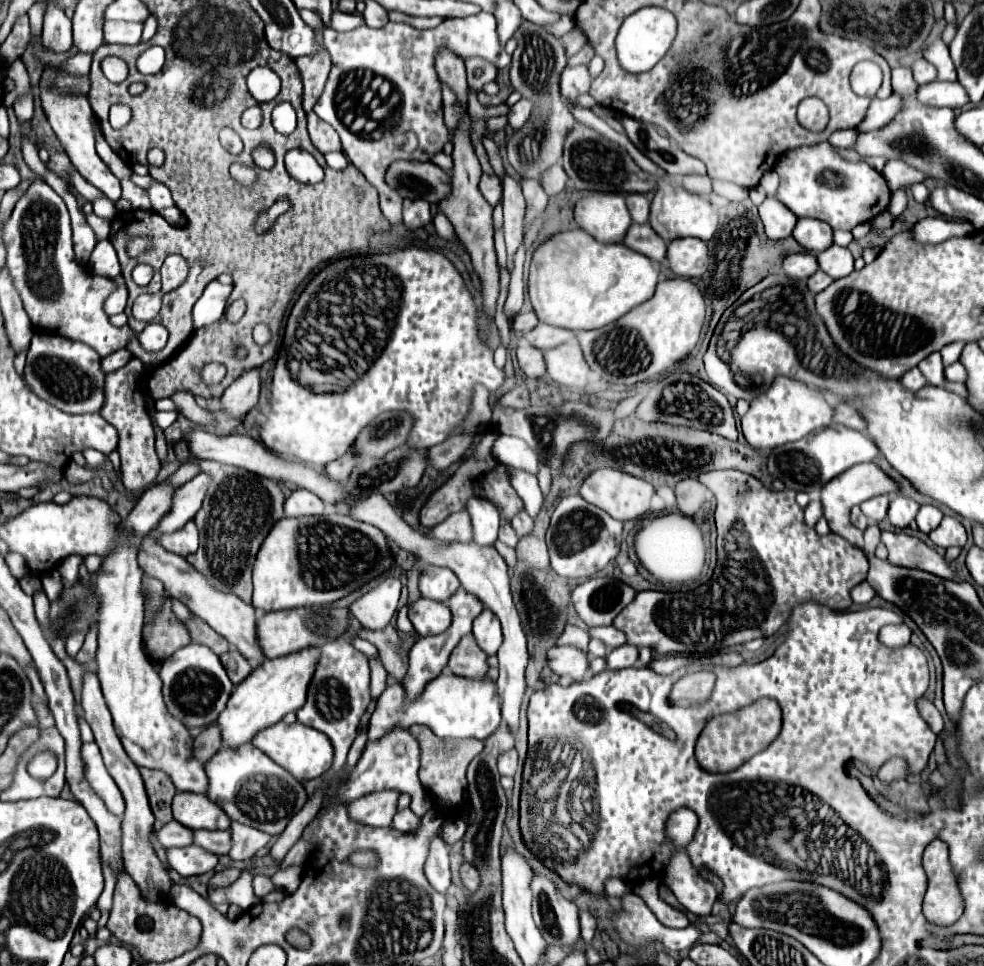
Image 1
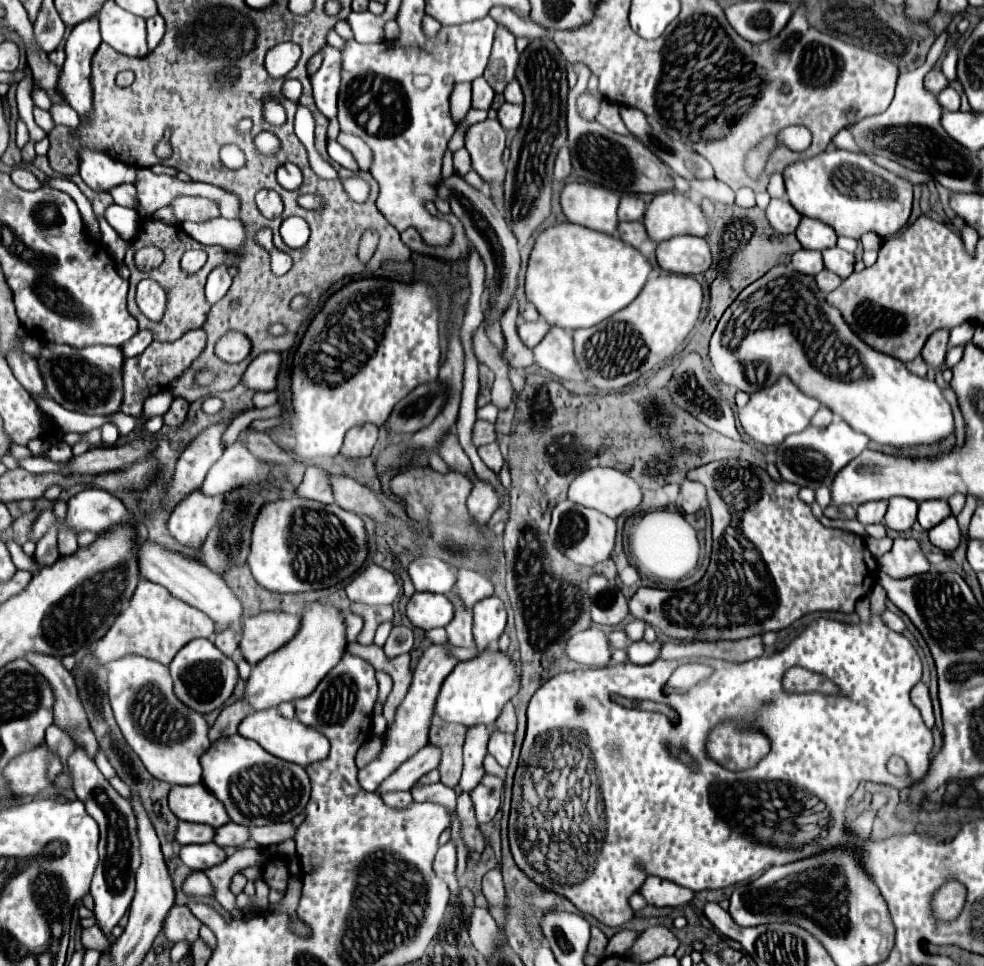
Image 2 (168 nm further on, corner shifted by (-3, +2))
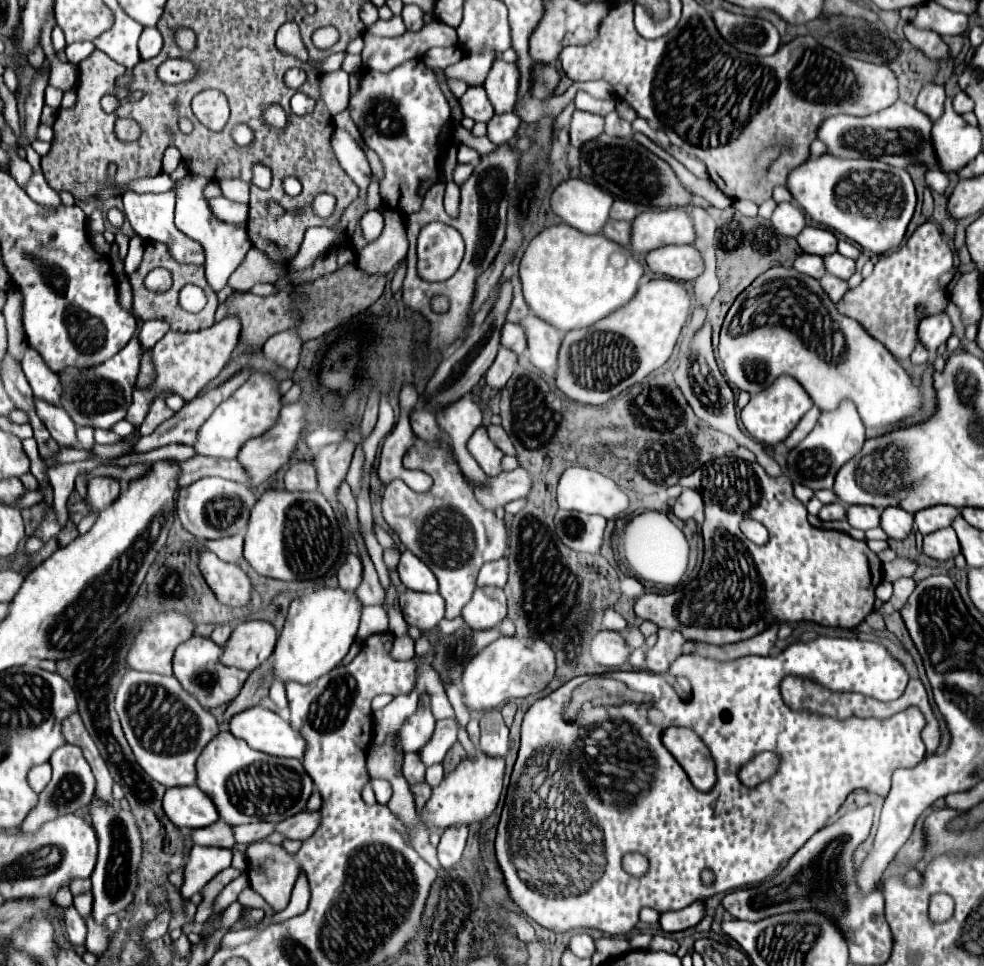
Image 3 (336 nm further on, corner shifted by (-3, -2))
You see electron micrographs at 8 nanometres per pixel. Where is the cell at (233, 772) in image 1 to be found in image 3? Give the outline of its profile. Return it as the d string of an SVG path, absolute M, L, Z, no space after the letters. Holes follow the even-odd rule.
M220 732L208 742L196 762L196 770L198 788L214 800L220 818L230 826L250 822L278 824L306 810L306 802L314 786L300 760L278 758L252 750L244 740L230 732Z

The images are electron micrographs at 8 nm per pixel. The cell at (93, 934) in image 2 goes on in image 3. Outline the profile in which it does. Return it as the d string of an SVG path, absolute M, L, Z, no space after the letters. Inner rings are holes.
M68 908L66 914L64 914L64 922L66 922L66 930L68 930L68 936L70 936L70 942L74 946L82 946L86 942L86 924L84 920L80 918L80 914L76 912L76 908Z

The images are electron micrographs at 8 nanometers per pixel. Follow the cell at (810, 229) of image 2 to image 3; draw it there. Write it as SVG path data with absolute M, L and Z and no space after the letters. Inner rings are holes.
M806 226L798 234L798 244L800 244L802 252L806 252L806 254L826 256L826 254L836 250L838 240L830 230L824 230L824 228L818 228L818 226Z

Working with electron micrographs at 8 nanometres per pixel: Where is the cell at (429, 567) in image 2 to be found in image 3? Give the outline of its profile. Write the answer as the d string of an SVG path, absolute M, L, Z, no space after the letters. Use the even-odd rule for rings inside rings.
M404 550L398 564L402 584L414 592L438 592L438 580L434 572L410 550Z

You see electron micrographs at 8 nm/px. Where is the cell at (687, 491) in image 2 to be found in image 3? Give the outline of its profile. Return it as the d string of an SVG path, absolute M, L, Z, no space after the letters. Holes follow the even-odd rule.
M682 490L680 498L676 500L674 504L674 514L680 518L680 520L688 520L688 518L694 518L694 514L704 506L702 502L702 496L696 494L694 490Z

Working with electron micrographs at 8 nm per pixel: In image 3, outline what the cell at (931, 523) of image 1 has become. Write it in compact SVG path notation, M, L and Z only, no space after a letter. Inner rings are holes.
M930 506L930 508L914 514L916 528L920 530L920 534L936 532L940 528L950 526L956 514L958 514L958 510L954 506Z

